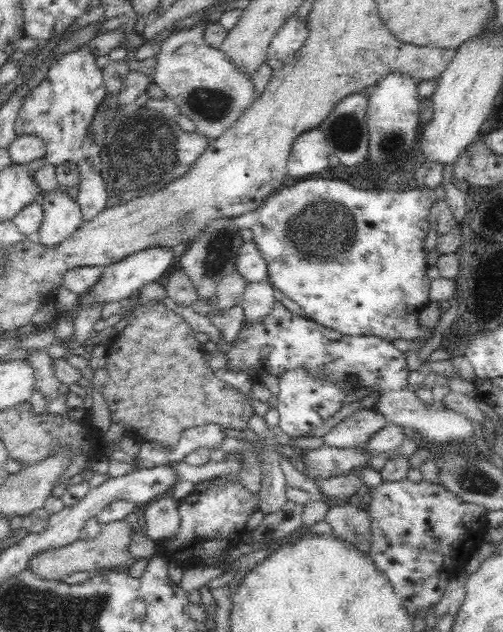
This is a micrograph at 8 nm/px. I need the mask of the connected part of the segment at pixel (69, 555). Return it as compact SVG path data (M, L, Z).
M124 519L114 520L102 525L101 535L95 539L79 539L67 546L39 552L35 558L29 560L27 569L35 573L37 577L47 580L65 579L78 572L103 573L108 570L116 570L126 566L129 568L134 562L128 558L127 550L131 545L133 527Z

